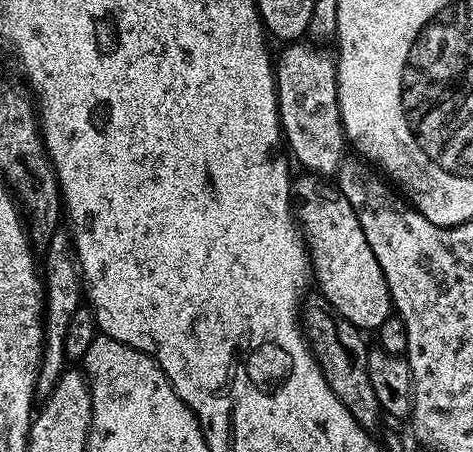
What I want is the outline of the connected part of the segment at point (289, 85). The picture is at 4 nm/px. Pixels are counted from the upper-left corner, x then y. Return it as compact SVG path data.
M291 42L286 45L283 53L278 53L274 61L275 93L279 99L279 123L283 125L283 135L290 155L304 164L308 173L319 178L331 178L343 165L345 153L349 148L347 137L343 134L341 110L337 98L337 60L334 55L326 52L326 47L315 42Z

